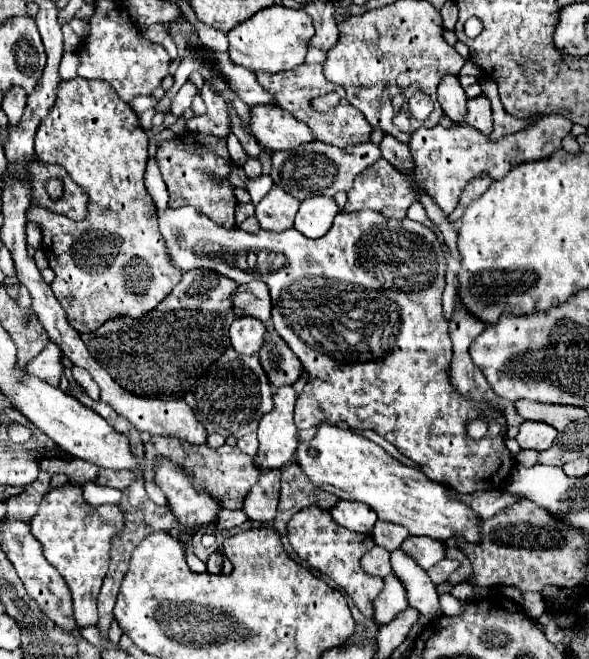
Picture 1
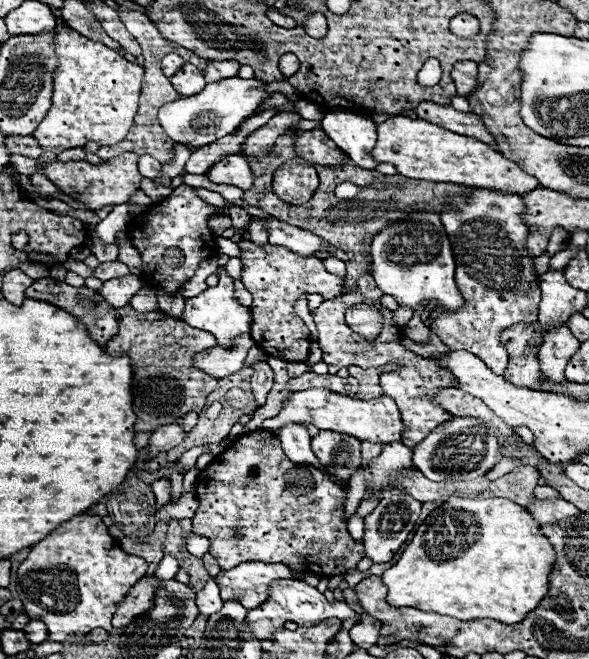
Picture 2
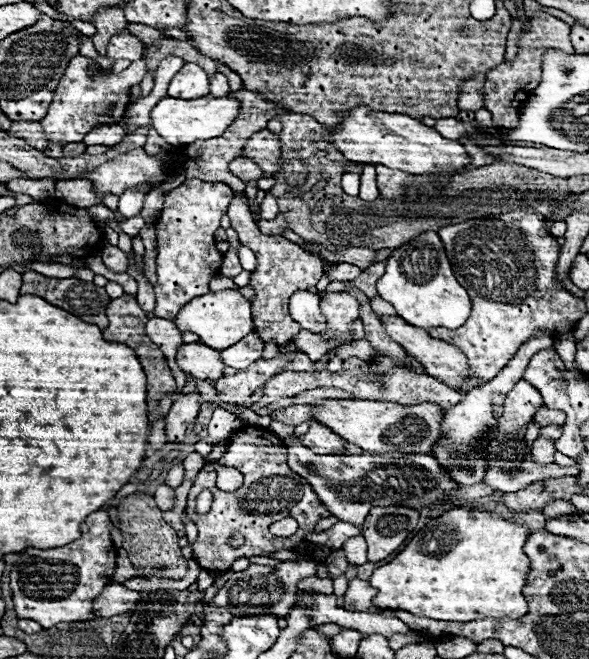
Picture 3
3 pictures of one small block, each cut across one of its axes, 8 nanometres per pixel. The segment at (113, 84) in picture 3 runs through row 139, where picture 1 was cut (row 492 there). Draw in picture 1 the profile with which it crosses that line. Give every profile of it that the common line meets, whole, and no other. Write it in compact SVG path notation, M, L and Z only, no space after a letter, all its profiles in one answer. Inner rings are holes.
M66 482L64 486L52 486L46 492L46 498L42 498L38 514L32 518L30 522L32 534L42 542L44 548L44 556L46 560L60 572L60 576L64 578L64 582L70 588L72 594L72 610L74 610L74 620L78 624L78 628L90 626L98 622L98 612L96 612L96 596L100 592L102 580L108 572L110 566L110 550L112 550L112 540L124 530L124 516L122 510L116 504L102 504L98 508L94 508L92 504L88 504L84 500L82 494L82 486L76 482Z

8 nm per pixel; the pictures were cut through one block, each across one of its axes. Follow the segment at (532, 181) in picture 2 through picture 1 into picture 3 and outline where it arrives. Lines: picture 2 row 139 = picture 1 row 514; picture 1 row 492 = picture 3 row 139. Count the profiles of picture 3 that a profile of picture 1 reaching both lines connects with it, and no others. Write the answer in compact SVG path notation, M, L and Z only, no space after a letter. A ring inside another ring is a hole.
M358 106L356 110L348 112L342 124L330 132L330 136L330 142L334 142L350 162L358 164L382 164L408 174L454 174L470 164L470 156L458 140L442 138L434 128L424 126L420 120L406 114L374 112L368 106Z

